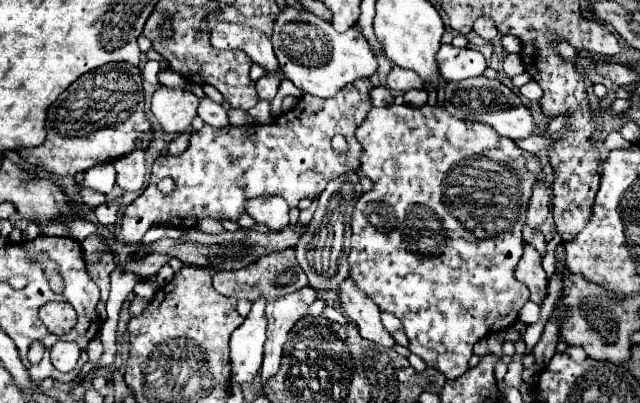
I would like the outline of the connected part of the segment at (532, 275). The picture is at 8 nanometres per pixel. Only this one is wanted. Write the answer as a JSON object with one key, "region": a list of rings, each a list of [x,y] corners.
{"region":[[[525,245],[525,253],[517,265],[517,279],[529,287],[531,301],[543,305],[547,297],[547,273],[541,267],[539,253],[531,245]]]}

